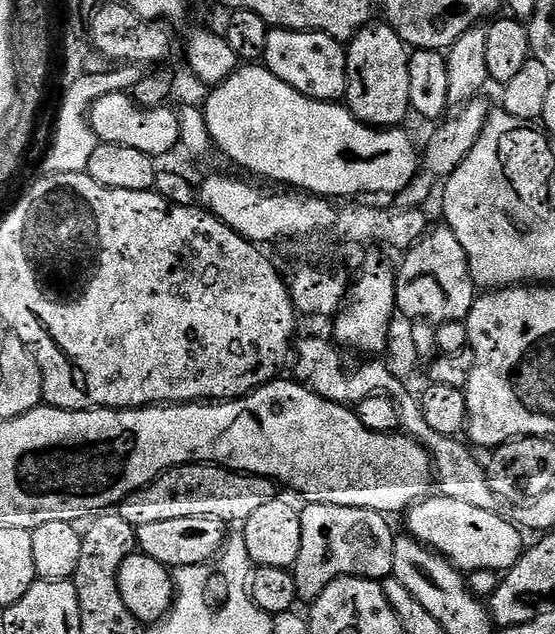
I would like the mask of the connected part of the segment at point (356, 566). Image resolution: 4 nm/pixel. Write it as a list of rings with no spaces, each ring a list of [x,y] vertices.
[[[306,502],[300,508],[301,528],[303,537],[299,545],[299,557],[295,561],[292,573],[295,576],[295,589],[298,600],[312,601],[335,581],[344,575],[354,575],[360,579],[375,579],[384,581],[393,573],[393,541],[395,531],[389,528],[389,523],[384,514],[371,509],[359,509],[358,507],[340,507],[339,505],[327,505],[326,503]]]

